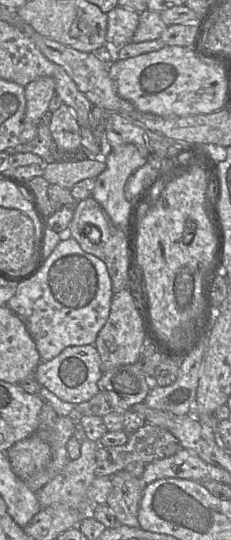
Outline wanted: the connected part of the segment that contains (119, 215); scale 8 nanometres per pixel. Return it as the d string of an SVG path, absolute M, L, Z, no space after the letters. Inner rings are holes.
M134 144L114 147L106 158L106 168L95 178L92 197L108 215L111 222L123 230L125 241L128 237L131 216L137 205L135 197L130 202L125 186L132 174L147 163Z

